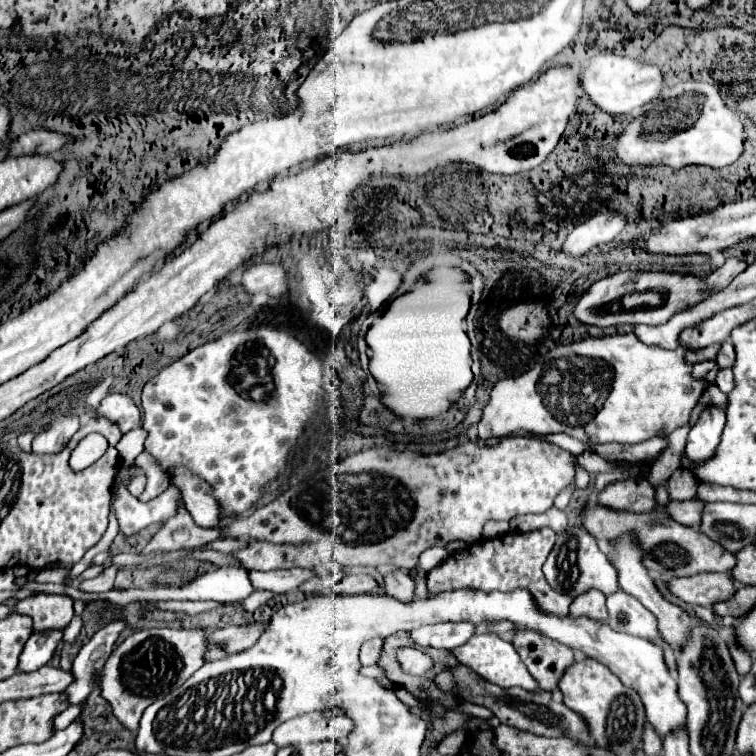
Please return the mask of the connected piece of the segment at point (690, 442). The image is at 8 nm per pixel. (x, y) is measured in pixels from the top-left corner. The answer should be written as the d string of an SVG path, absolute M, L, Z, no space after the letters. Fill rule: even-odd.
M719 406L705 408L687 436L687 446L685 446L687 458L693 462L709 460L709 456L713 456L721 440L723 428L725 428L725 408Z

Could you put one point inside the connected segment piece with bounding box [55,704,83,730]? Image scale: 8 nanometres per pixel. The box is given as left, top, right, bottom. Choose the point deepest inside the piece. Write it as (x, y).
(65, 718)

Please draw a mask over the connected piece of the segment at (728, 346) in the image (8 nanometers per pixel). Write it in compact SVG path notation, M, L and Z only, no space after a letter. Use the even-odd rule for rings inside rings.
M727 340L727 342L721 346L715 362L717 362L719 368L731 368L731 366L733 366L733 360L735 360L735 348L733 348L731 340Z

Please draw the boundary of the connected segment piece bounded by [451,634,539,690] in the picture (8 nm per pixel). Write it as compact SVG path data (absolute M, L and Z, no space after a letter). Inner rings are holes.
M475 634L471 636L463 646L459 648L453 648L451 654L465 666L473 668L479 676L483 676L485 680L493 682L493 684L501 684L503 688L509 688L509 686L521 686L525 690L535 690L539 684L537 680L529 674L529 670L525 668L525 664L521 662L519 654L515 652L513 644L499 638L497 634Z

